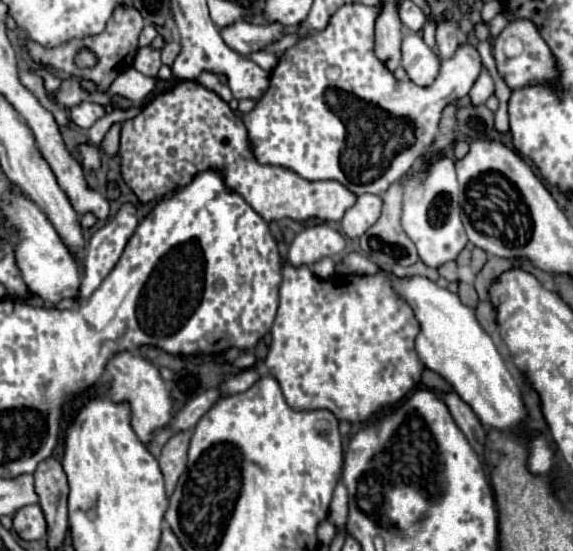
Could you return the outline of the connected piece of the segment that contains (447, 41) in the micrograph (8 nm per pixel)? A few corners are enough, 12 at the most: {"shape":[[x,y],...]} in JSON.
{"shape":[[437,20],[437,48],[451,58],[459,46],[455,22]]}

